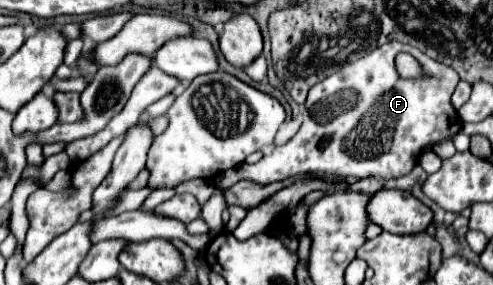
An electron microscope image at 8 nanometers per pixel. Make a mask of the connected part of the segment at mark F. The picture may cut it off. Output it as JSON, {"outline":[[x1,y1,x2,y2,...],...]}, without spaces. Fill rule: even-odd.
{"outline":[[388,42,370,54,362,56,360,60,352,64,344,64,338,72,316,84,306,98,306,110,304,110,304,122,300,130,282,146,274,146,274,150,266,156,262,156,256,164,240,164,236,168,230,168,220,174,222,186,232,186,240,180,252,180,258,184,270,184,276,180,286,180,298,174,314,172,314,174,332,174,332,176,376,176,376,178,400,178,406,176,416,164,424,148,434,146,436,142,444,138,452,138,460,132,460,116,454,110,450,98,460,82,460,76,456,76,454,68,448,68,446,64,440,64,432,58,428,58,424,52,420,52,414,46,402,44,402,42],[398,52,412,54,426,70,426,78,420,80,402,80,394,68,394,56]]}

